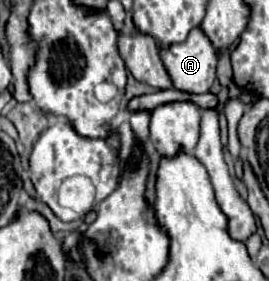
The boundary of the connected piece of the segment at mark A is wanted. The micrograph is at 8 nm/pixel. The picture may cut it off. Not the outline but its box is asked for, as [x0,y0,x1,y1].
[160,26,218,94]

